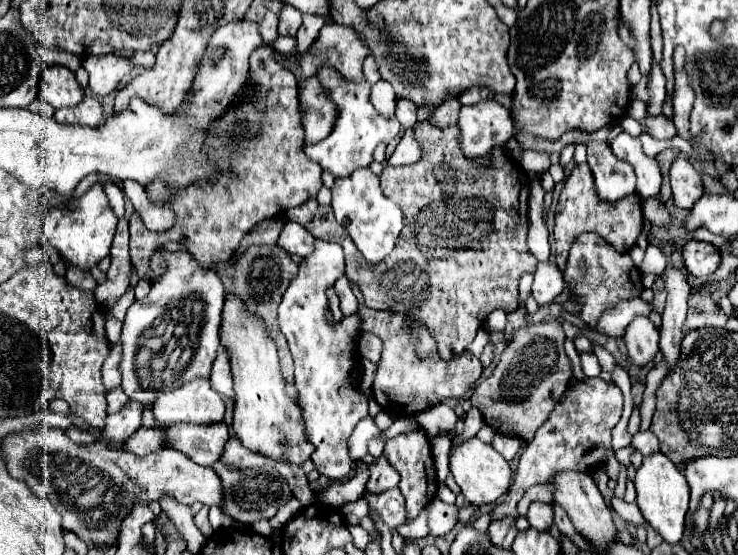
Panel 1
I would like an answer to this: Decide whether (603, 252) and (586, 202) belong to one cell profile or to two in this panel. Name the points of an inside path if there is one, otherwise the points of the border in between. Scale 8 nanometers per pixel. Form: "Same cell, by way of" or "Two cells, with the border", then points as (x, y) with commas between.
Two cells, with the border (563, 272), (565, 271), (572, 244), (579, 235), (586, 232), (597, 233), (619, 253), (628, 253)

